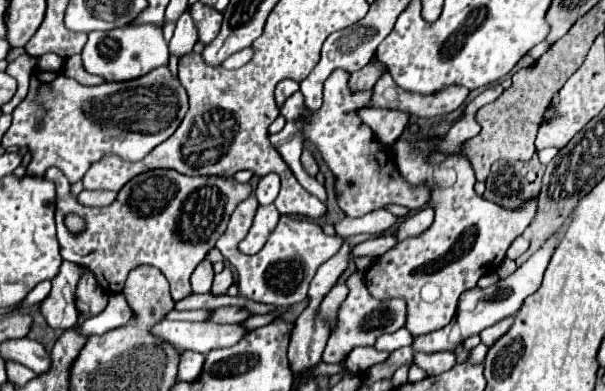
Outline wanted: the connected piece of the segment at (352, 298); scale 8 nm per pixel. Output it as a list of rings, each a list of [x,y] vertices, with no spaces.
[[[357,270],[345,280],[349,288],[347,300],[341,304],[339,310],[339,320],[337,328],[327,341],[322,354],[322,361],[331,364],[331,362],[341,362],[345,354],[349,354],[355,346],[373,346],[373,340],[385,332],[395,332],[405,324],[405,302],[403,300],[373,300],[365,288],[365,278]]]

